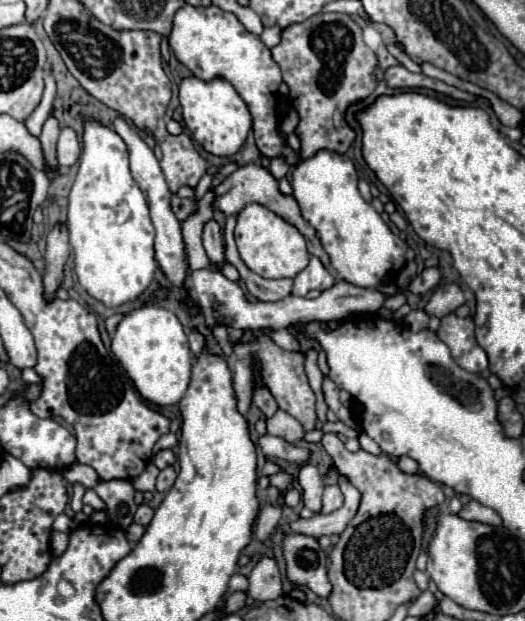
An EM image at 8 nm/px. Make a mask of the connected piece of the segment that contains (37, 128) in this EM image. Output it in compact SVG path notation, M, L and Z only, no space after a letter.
M46 73L46 89L44 89L42 101L40 101L40 105L34 109L34 113L32 113L32 115L24 121L26 129L28 129L34 137L38 137L38 135L40 135L42 125L44 125L46 117L50 115L54 95L56 95L56 83L54 83L54 77L52 77L52 73Z

